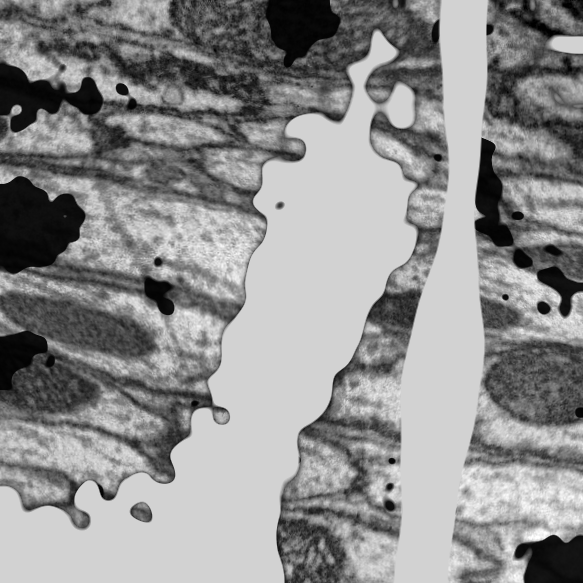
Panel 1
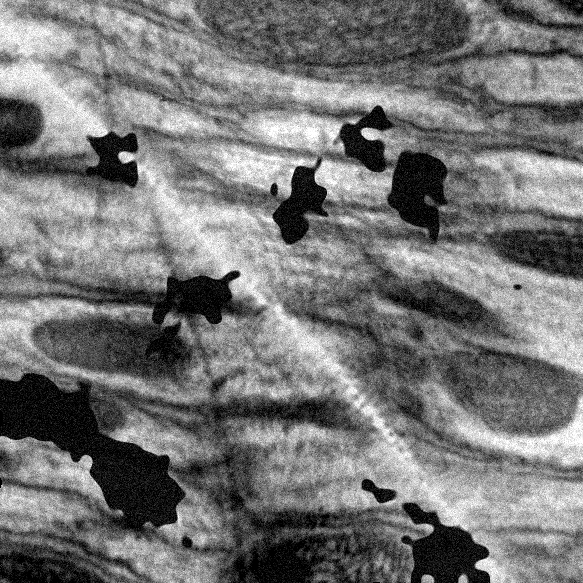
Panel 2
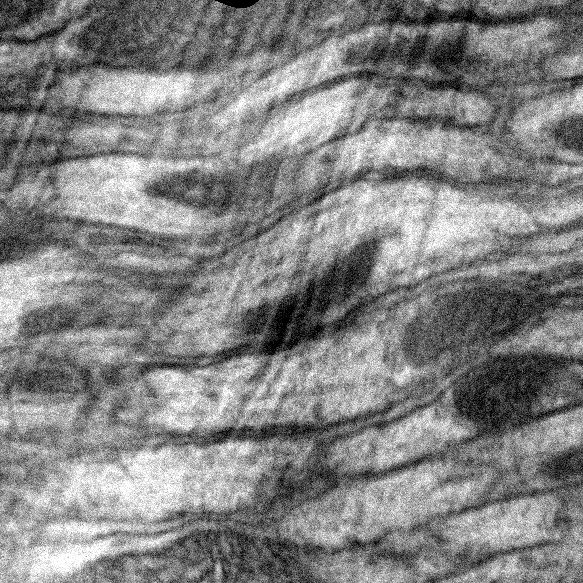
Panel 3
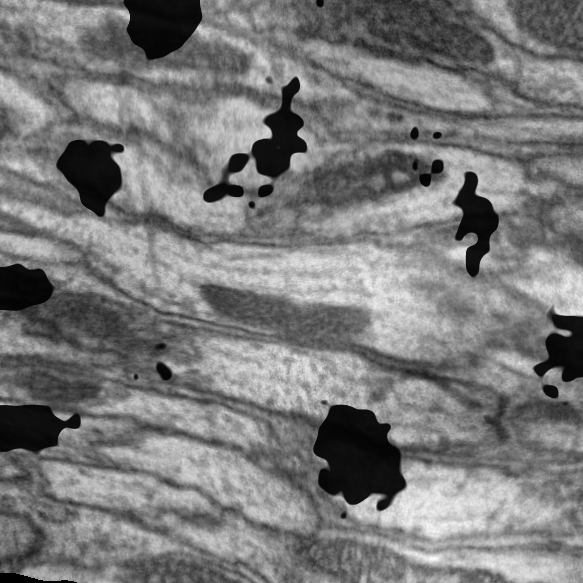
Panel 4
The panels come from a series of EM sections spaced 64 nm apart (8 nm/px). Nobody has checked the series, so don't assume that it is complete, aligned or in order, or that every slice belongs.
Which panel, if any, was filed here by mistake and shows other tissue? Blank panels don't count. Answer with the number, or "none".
none

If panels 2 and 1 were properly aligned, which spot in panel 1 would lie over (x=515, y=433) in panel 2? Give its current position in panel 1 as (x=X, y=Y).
(x=548, y=421)

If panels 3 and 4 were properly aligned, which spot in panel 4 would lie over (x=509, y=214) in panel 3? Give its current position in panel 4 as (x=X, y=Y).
(x=83, y=225)

